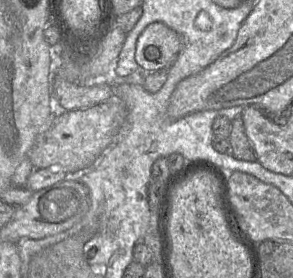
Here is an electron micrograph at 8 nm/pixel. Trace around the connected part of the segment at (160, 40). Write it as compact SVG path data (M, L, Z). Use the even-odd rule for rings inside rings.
M154 22L139 35L135 60L143 72L169 69L181 49L180 36L165 24Z

